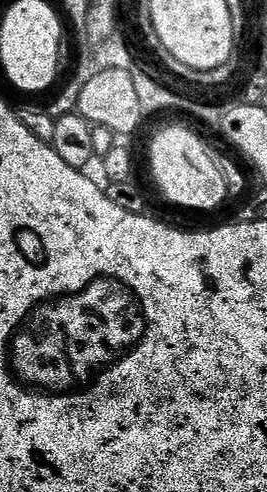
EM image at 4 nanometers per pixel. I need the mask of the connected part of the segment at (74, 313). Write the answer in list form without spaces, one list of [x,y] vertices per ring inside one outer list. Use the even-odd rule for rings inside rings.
[[[109,272],[109,274],[99,274],[99,284],[95,284],[83,298],[75,298],[75,300],[57,304],[57,306],[53,306],[49,310],[43,310],[37,316],[37,320],[33,322],[33,326],[31,326],[31,330],[27,334],[39,334],[39,342],[37,342],[37,336],[35,336],[35,340],[33,340],[35,342],[35,350],[31,352],[31,336],[29,338],[23,336],[21,340],[17,340],[17,368],[19,368],[19,372],[25,378],[29,378],[29,380],[41,382],[39,376],[41,376],[43,370],[45,372],[49,372],[49,370],[57,372],[57,368],[69,366],[71,380],[65,380],[59,386],[59,388],[65,388],[65,386],[73,384],[75,378],[87,376],[87,372],[91,368],[95,368],[95,366],[111,360],[125,346],[129,346],[141,334],[141,318],[137,316],[137,312],[135,312],[135,308],[133,308],[133,304],[129,300],[129,296],[121,290],[121,278]],[[63,340],[67,340],[67,362],[63,358]],[[25,344],[27,344],[29,350],[25,350]],[[85,348],[91,348],[91,350],[93,348],[101,348],[105,354],[103,354],[101,362],[91,364],[85,370],[83,368],[79,370],[79,368],[75,368],[75,362],[79,358],[79,356],[75,356],[75,352],[77,350],[85,352]]]

